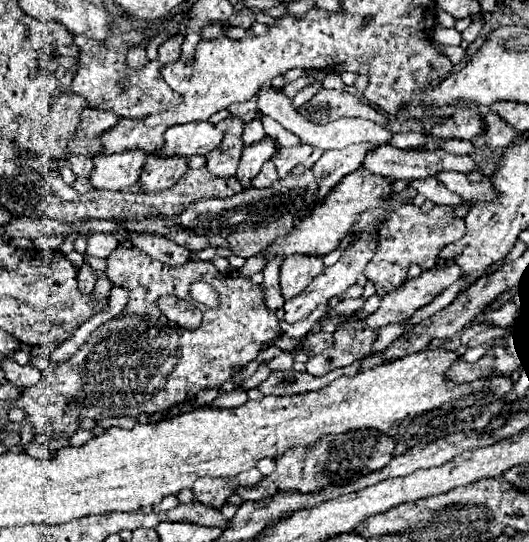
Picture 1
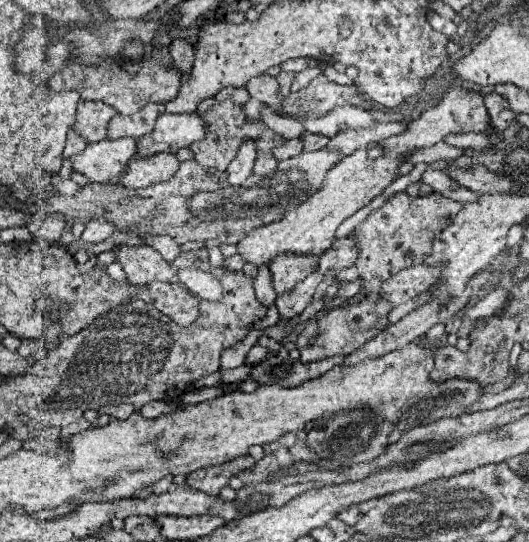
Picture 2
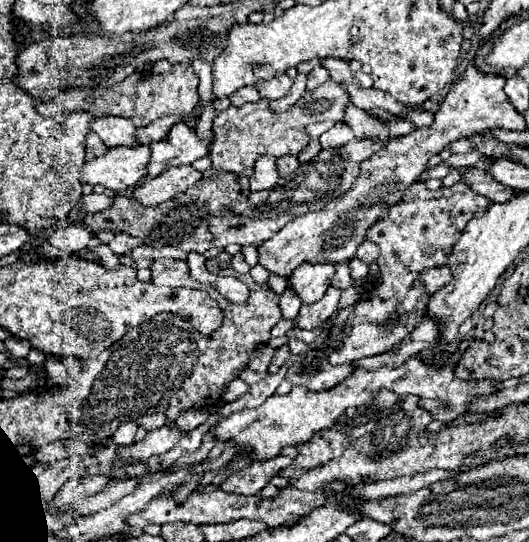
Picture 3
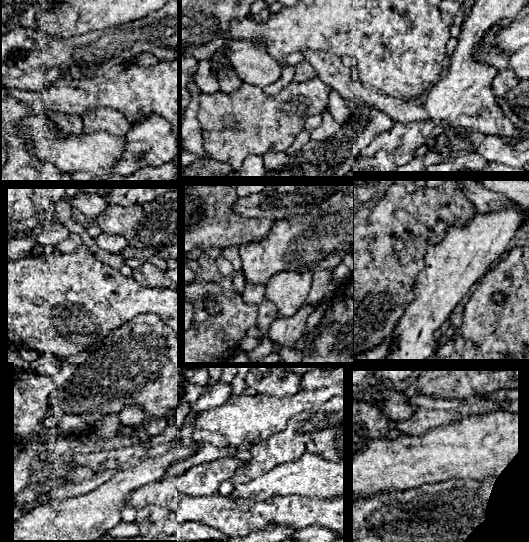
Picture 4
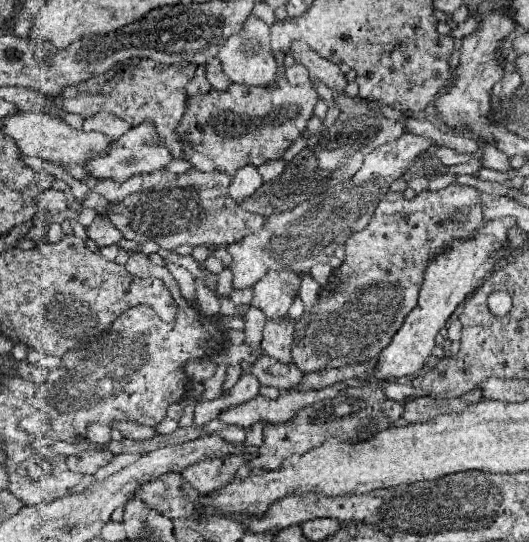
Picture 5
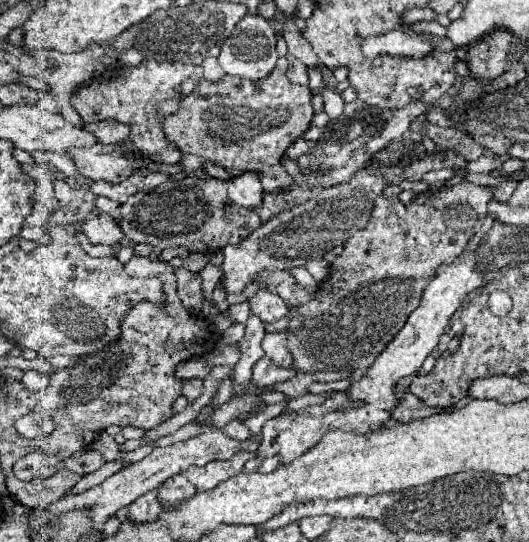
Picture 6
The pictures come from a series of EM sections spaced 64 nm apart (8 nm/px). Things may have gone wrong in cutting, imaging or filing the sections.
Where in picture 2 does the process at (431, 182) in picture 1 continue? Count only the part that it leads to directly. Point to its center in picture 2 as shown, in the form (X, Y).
(441, 183)

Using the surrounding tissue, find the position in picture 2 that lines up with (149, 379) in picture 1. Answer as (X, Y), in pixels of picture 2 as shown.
(143, 368)

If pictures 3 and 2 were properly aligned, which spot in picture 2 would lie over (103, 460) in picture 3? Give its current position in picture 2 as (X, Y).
(68, 448)

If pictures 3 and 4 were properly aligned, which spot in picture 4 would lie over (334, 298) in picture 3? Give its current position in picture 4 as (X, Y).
(315, 303)

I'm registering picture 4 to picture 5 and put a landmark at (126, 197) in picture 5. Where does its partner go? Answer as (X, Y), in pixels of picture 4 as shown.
(134, 205)

